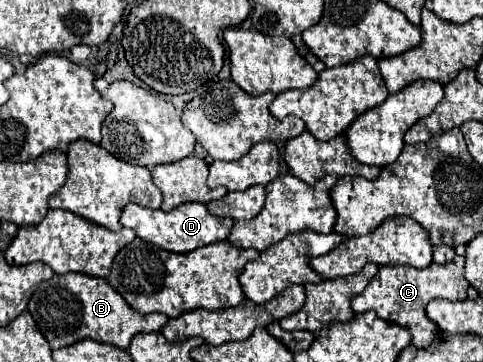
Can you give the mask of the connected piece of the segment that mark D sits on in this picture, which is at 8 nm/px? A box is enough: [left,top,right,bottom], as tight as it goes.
[120,203,234,253]

